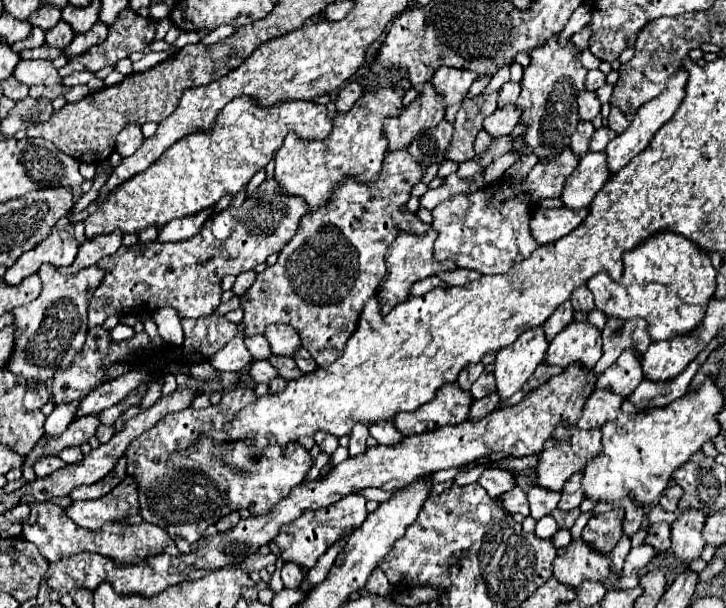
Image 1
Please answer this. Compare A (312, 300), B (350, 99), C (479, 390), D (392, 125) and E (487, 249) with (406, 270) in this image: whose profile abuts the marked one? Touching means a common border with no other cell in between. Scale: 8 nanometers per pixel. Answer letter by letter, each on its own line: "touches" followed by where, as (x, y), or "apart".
A: touches (387, 252)
B: apart
C: apart
D: apart
E: touches (433, 252)

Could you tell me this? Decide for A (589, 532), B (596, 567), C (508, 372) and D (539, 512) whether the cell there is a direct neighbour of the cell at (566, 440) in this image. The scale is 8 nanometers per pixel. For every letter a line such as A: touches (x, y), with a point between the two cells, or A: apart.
A: apart
B: apart
C: apart
D: touches (547, 489)

